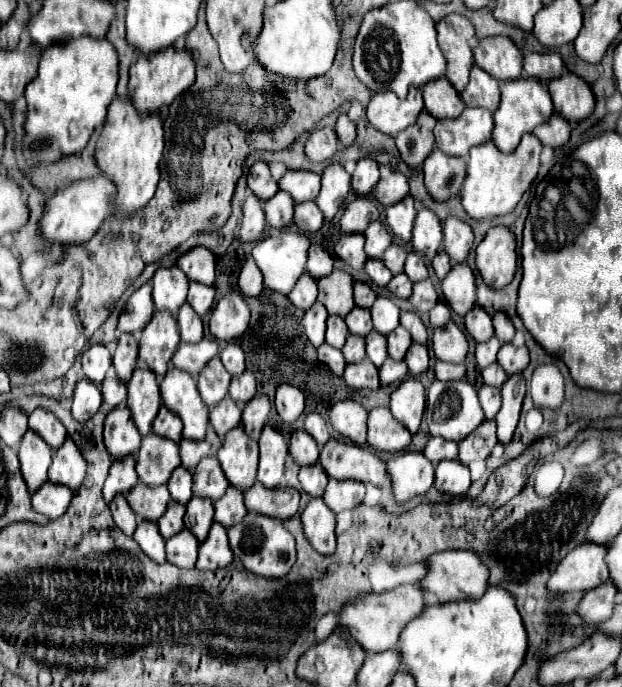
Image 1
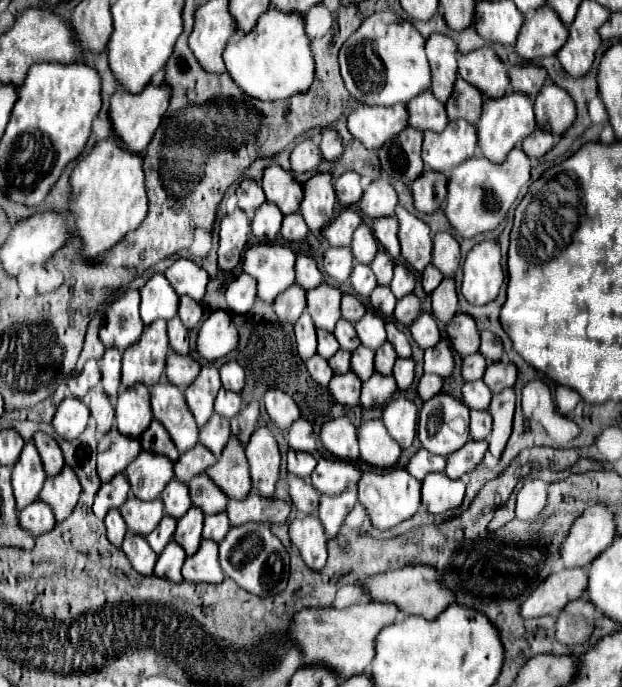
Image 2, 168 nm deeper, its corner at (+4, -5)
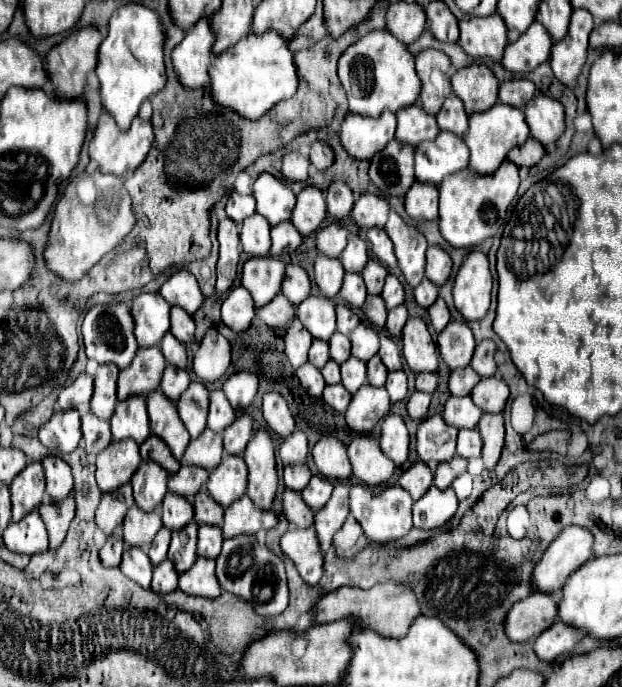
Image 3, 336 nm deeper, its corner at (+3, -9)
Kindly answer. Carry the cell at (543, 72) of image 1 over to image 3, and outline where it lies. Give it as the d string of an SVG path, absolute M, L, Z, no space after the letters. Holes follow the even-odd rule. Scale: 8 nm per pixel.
M513 78L507 80L499 86L499 100L503 104L515 106L515 108L525 108L525 104L535 96L535 84L527 78Z

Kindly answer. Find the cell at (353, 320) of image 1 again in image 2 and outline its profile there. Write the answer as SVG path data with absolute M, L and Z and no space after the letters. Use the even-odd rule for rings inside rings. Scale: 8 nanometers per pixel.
M338 320L336 328L334 328L334 334L336 334L336 340L338 340L342 350L352 352L352 350L356 350L360 346L356 330L354 330L354 326L348 320Z

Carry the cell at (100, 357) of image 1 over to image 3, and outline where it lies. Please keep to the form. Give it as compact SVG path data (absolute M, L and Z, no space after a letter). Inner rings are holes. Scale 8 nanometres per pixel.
M83 372L83 374L79 374L79 378L71 386L61 390L59 406L63 410L71 410L71 408L81 410L81 408L89 406L91 396L93 396L93 376Z

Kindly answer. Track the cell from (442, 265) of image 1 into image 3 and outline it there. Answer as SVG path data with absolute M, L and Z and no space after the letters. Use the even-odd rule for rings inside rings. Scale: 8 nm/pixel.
M423 278L421 284L415 288L415 300L425 308L429 308L437 300L437 294L439 294L439 288L429 278Z

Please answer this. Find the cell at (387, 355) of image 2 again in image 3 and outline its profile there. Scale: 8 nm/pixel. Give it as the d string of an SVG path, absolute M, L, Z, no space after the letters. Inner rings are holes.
M373 356L369 362L367 362L367 382L373 384L373 386L383 386L385 380L387 380L387 368L385 364L381 362L379 356Z

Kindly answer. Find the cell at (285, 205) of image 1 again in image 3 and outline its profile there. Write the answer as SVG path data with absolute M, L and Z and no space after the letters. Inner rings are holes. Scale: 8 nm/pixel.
M261 214L249 216L243 220L241 244L249 256L269 256L271 250L271 224Z

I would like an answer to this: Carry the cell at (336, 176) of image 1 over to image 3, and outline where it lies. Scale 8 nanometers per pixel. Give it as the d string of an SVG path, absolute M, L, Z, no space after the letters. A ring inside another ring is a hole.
M307 184L299 194L297 194L297 206L293 210L291 222L295 224L295 228L303 234L309 236L313 234L321 222L327 216L327 200L325 200L325 192L319 186Z

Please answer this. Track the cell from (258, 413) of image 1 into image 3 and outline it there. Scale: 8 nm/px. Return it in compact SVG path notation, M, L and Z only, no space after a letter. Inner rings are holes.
M241 414L229 428L223 430L225 452L243 454L247 442L251 440L251 432L253 432L253 418L249 414Z

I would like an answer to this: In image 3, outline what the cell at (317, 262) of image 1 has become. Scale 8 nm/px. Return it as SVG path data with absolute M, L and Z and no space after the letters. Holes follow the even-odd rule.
M289 264L287 272L285 272L285 280L283 280L283 290L281 290L295 306L301 304L309 292L311 292L311 280L305 272L305 268L301 268L299 264Z

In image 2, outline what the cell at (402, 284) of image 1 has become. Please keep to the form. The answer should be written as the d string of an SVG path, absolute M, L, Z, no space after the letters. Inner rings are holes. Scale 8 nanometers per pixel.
M378 286L372 294L370 294L370 304L374 310L378 310L382 316L392 316L394 306L396 306L396 298L394 294L386 288L386 286Z

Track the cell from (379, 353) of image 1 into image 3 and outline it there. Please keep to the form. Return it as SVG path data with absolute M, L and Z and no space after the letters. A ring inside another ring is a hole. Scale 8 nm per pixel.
M351 356L341 364L341 384L351 394L355 394L365 382L367 382L367 368L363 360L357 360L355 356Z

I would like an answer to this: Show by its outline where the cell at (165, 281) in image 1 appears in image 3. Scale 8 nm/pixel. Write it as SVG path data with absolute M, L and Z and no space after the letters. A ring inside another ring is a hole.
M159 292L139 294L133 300L131 312L135 318L135 338L139 348L159 346L161 336L169 330L171 304Z

